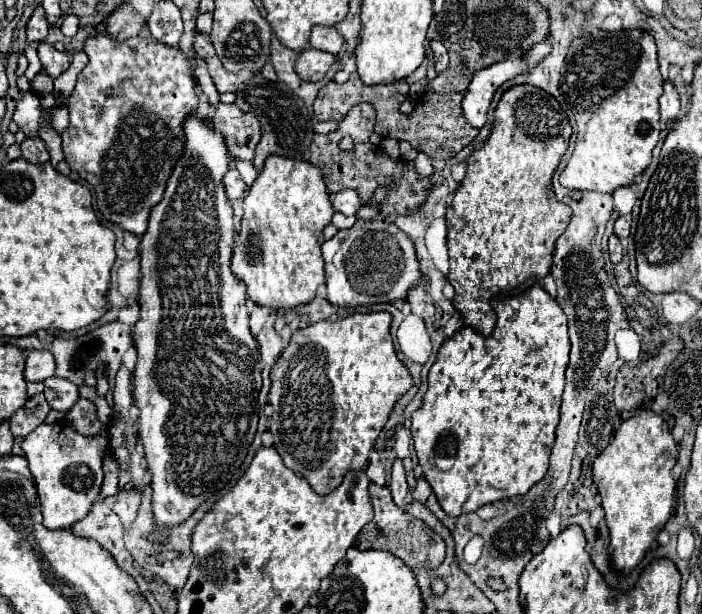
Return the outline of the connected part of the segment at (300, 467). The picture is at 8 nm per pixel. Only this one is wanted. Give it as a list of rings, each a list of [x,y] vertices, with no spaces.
[[[386,311],[352,313],[336,321],[310,323],[292,335],[290,345],[282,351],[270,371],[272,387],[268,401],[274,409],[270,417],[274,447],[284,465],[306,477],[320,495],[334,491],[342,483],[346,471],[362,469],[366,465],[368,453],[388,421],[394,401],[412,387],[412,375],[394,351],[390,323],[392,315]]]

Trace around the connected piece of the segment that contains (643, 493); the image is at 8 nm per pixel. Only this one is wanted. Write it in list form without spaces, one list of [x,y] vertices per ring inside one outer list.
[[[638,409],[634,417],[626,419],[620,429],[614,433],[612,443],[596,457],[594,461],[594,483],[602,497],[602,509],[606,513],[606,525],[610,529],[610,547],[608,555],[612,561],[612,567],[618,573],[630,573],[648,553],[652,543],[656,541],[656,535],[662,531],[666,521],[672,515],[674,505],[674,491],[676,481],[672,479],[670,471],[678,459],[676,443],[672,439],[672,421],[668,423],[662,415],[656,415],[654,411]]]

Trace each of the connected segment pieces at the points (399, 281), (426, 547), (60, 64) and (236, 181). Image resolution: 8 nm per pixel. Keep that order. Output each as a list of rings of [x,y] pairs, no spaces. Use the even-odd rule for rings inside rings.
[[[358,219],[354,227],[338,231],[330,241],[324,241],[322,255],[326,263],[326,299],[340,307],[406,299],[408,289],[420,279],[412,241],[384,219]]]
[[[370,485],[370,501],[374,505],[374,519],[364,525],[364,529],[358,533],[354,547],[360,551],[368,551],[368,549],[380,549],[380,551],[388,551],[396,557],[400,557],[408,567],[418,569],[436,569],[442,565],[444,557],[446,557],[446,545],[444,539],[436,533],[432,533],[432,529],[428,529],[422,521],[416,521],[410,513],[406,513],[404,509],[398,509],[392,501],[390,489],[384,485]]]
[[[42,41],[38,45],[38,57],[42,61],[42,67],[44,71],[50,75],[50,77],[58,77],[60,73],[64,73],[70,65],[70,57],[66,53],[60,53],[52,43],[48,41]]]
[[[232,167],[228,173],[226,173],[226,177],[224,177],[224,185],[226,185],[226,195],[228,195],[228,199],[230,201],[236,201],[236,199],[242,199],[244,197],[244,193],[246,193],[246,183],[242,181],[242,177],[240,177],[240,173]]]

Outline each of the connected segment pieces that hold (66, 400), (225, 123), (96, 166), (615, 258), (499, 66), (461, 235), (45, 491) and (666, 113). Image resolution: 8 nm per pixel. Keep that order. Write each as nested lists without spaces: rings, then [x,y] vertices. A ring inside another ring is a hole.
[[[48,377],[44,381],[44,395],[54,411],[68,413],[72,405],[78,401],[78,387],[66,379]]]
[[[220,105],[212,113],[212,125],[224,135],[228,153],[236,159],[252,159],[260,139],[260,121],[236,105]]]
[[[106,33],[86,39],[84,53],[90,61],[78,75],[76,89],[68,97],[70,125],[62,133],[62,149],[72,171],[78,171],[78,175],[94,187],[96,203],[104,219],[120,225],[124,231],[142,235],[148,227],[150,209],[162,199],[170,171],[182,155],[182,121],[190,111],[196,111],[198,105],[190,63],[184,53],[156,39],[134,37],[118,43]]]
[[[612,235],[608,239],[608,253],[610,253],[610,261],[616,265],[622,261],[622,245],[620,245],[620,239],[616,235]]]
[[[508,57],[486,69],[476,71],[476,75],[472,77],[472,83],[468,85],[464,101],[462,101],[462,113],[468,125],[472,125],[474,129],[480,129],[486,123],[486,111],[488,111],[488,105],[496,89],[504,81],[512,79],[514,75],[526,73],[526,71],[528,67],[524,65],[522,57]]]
[[[514,85],[504,91],[494,113],[496,119],[492,133],[484,147],[468,157],[466,177],[456,189],[454,201],[446,213],[446,245],[450,257],[448,281],[456,291],[454,307],[462,315],[464,323],[484,337],[488,337],[496,327],[490,305],[492,299],[502,295],[518,295],[550,271],[554,243],[568,227],[572,215],[570,207],[560,203],[552,191],[552,173],[568,149],[568,139],[572,135],[568,117],[558,101],[550,93],[544,93],[532,85]]]
[[[42,423],[24,439],[22,449],[36,481],[44,525],[48,529],[70,529],[76,521],[84,519],[100,495],[104,477],[102,457],[108,451],[106,427],[98,435],[86,437],[80,435],[70,423]]]
[[[664,83],[664,93],[660,97],[660,121],[664,125],[670,125],[672,121],[676,121],[676,115],[680,111],[680,99],[676,89],[672,87],[672,83]]]

